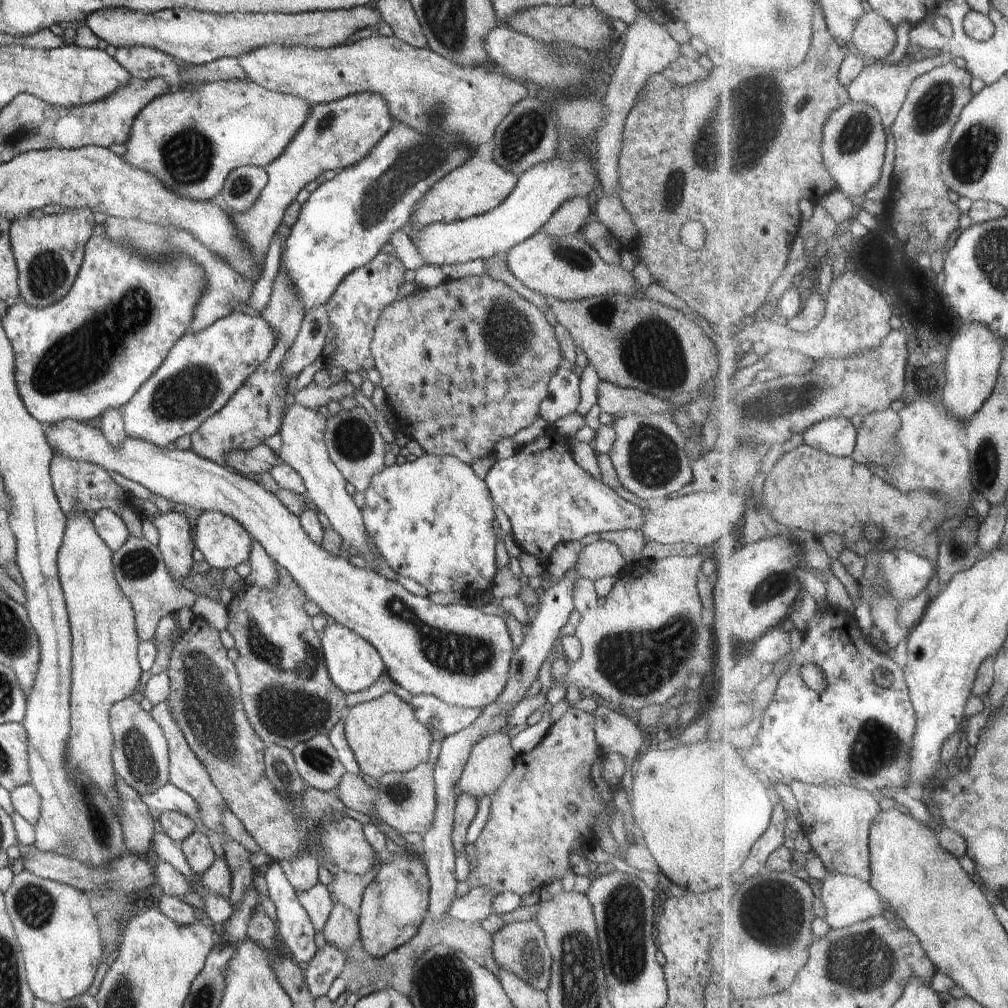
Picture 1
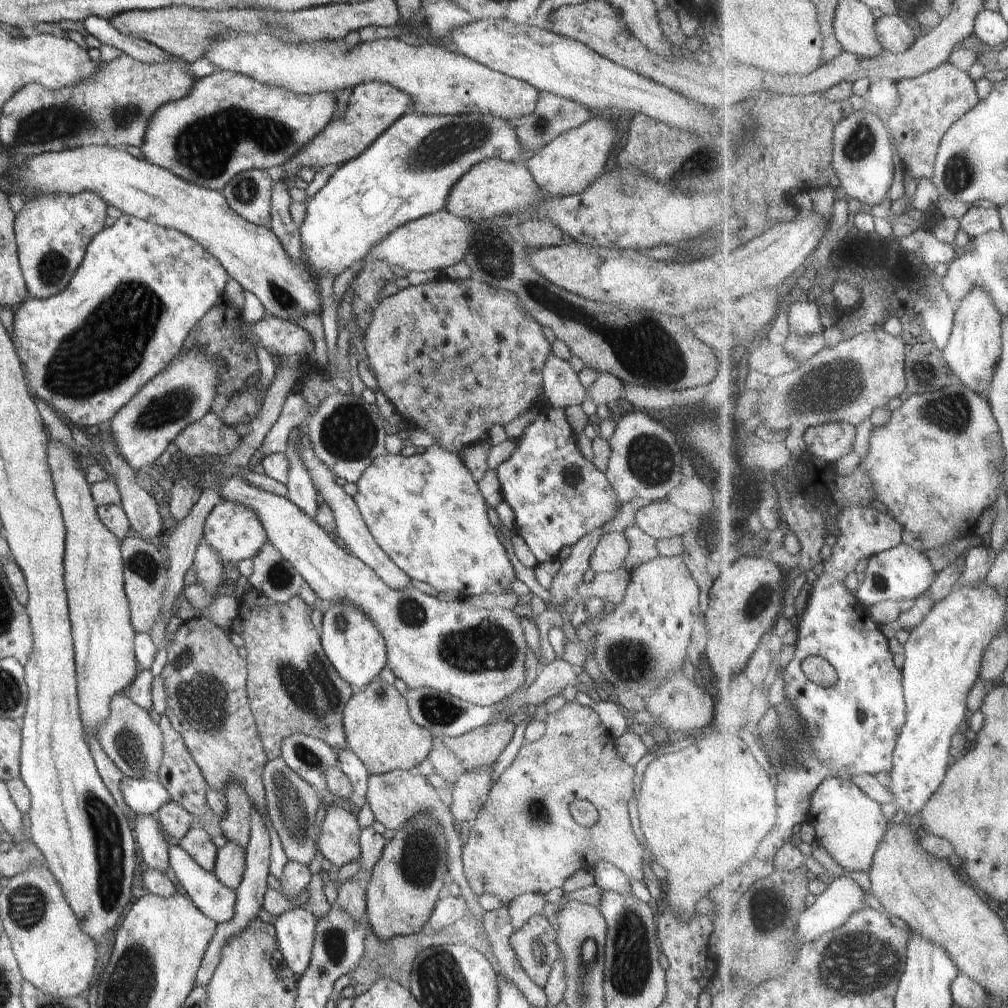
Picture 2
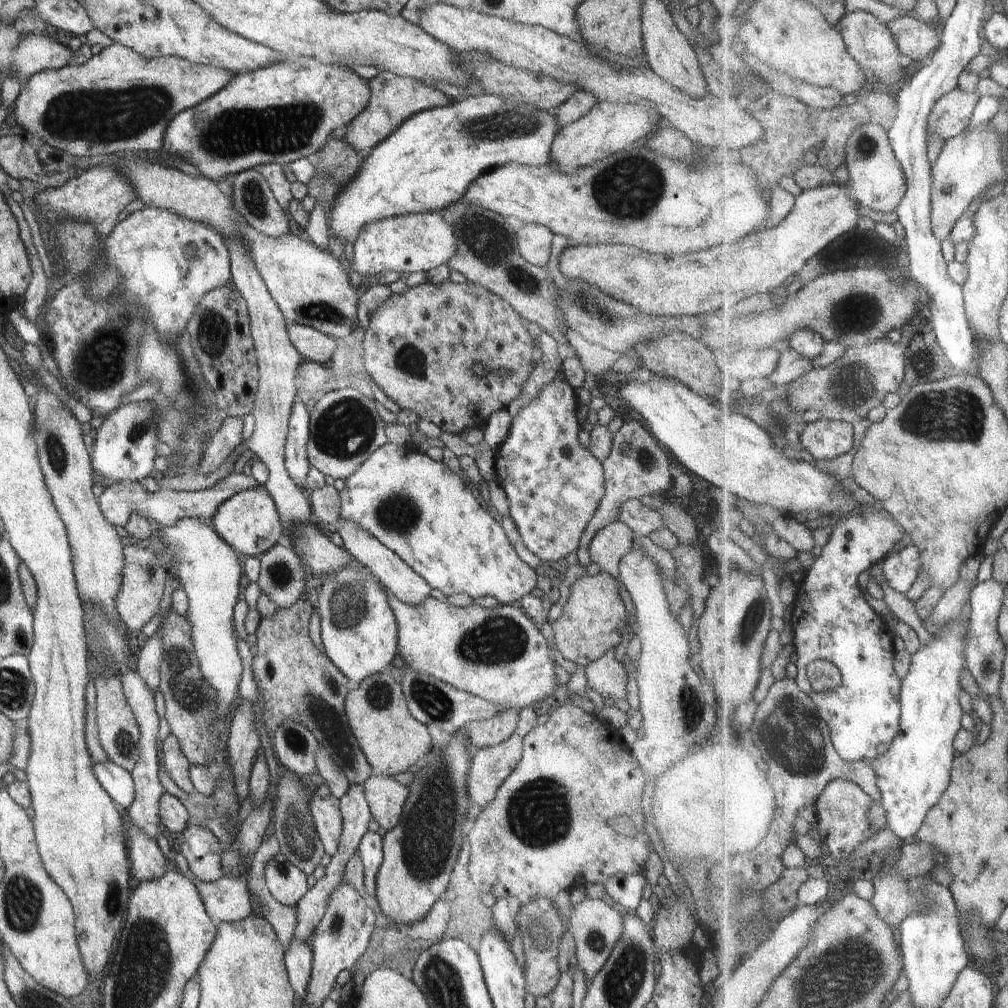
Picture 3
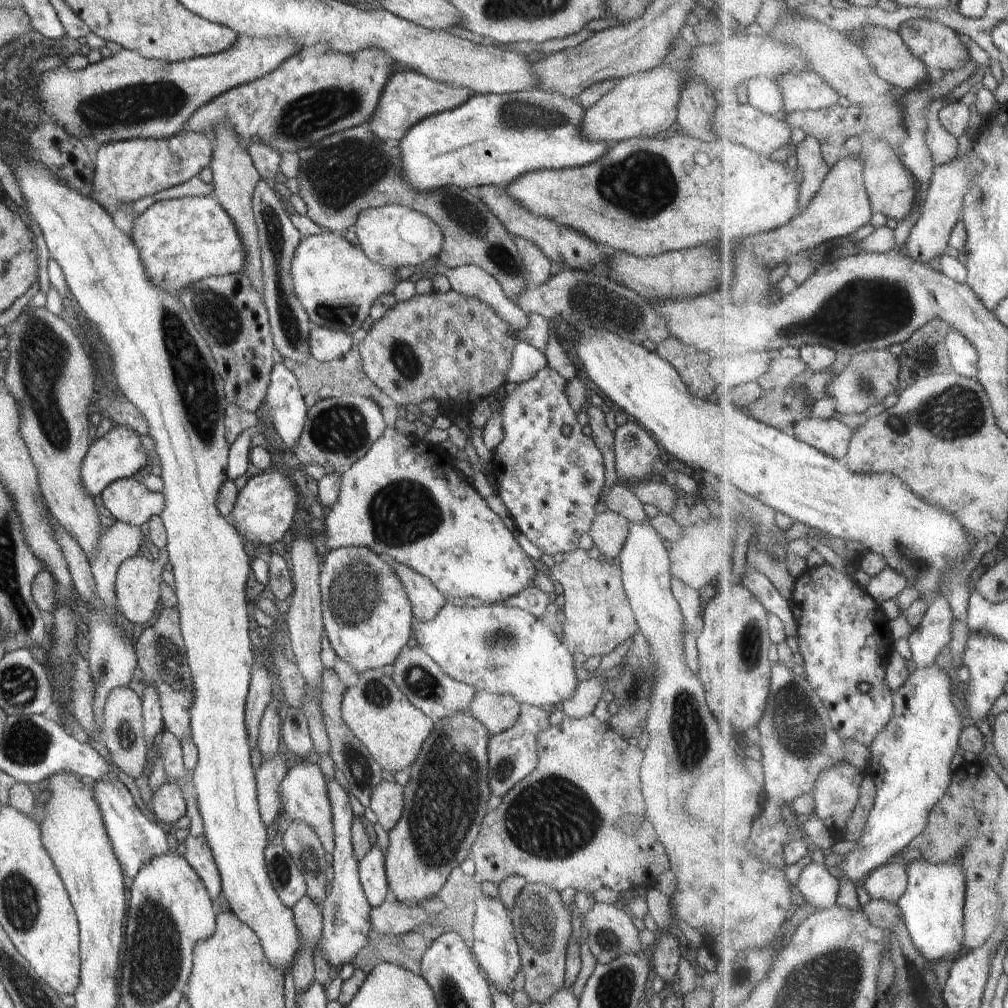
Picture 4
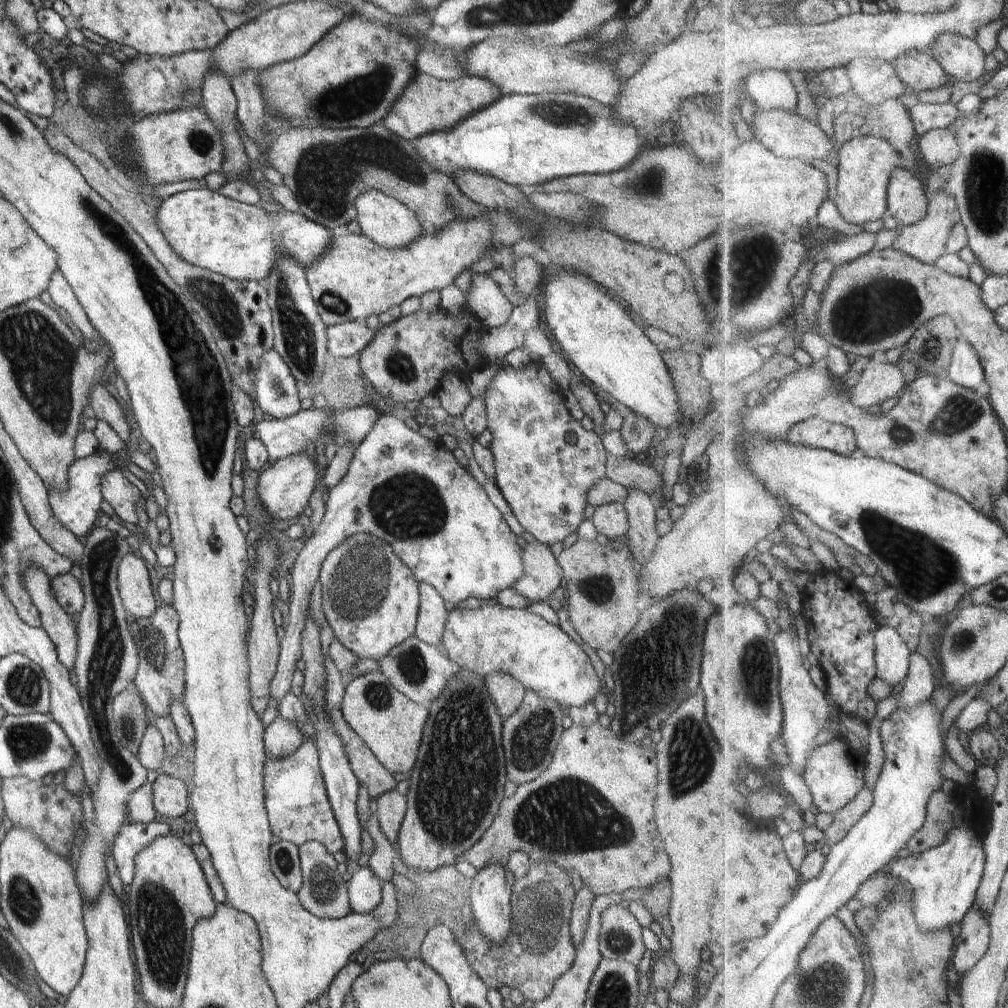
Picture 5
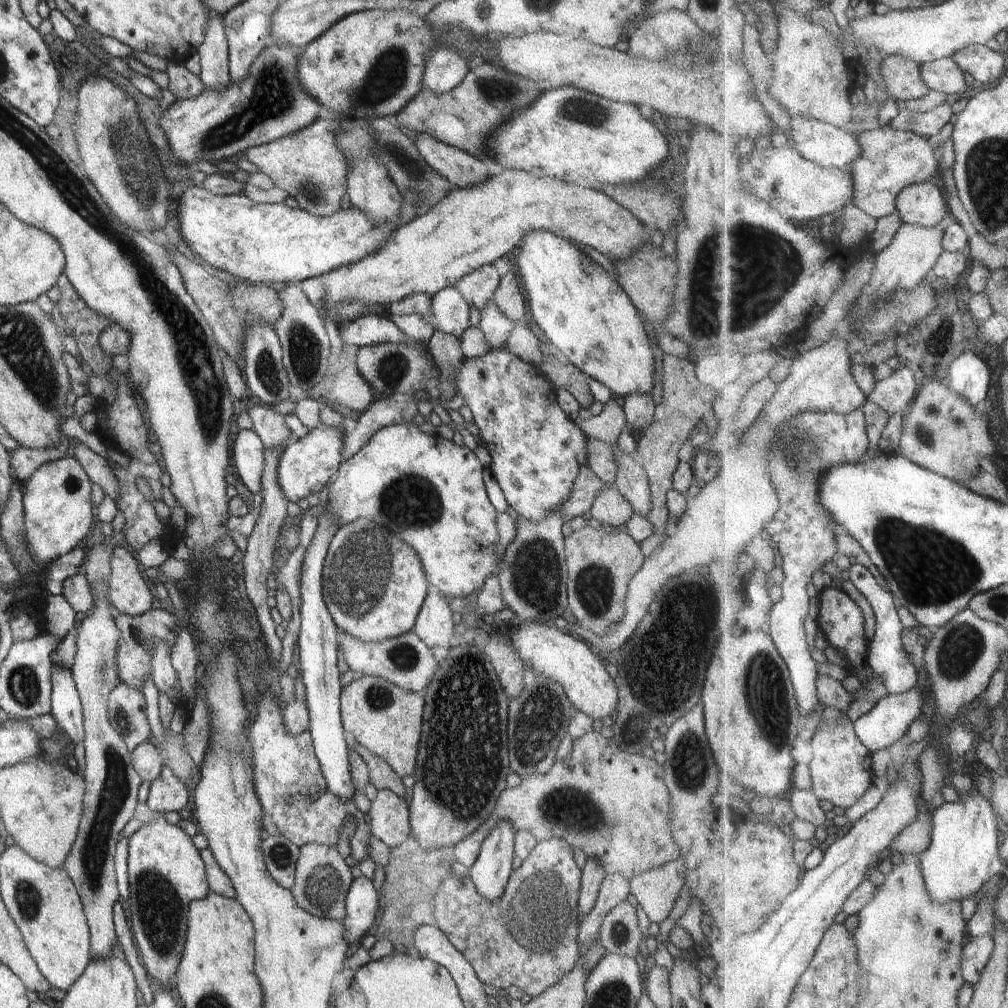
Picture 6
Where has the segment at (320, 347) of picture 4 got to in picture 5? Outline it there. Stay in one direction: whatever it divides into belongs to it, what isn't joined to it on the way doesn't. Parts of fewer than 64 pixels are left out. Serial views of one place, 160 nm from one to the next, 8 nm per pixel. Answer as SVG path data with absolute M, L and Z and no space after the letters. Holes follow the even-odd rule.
M365 321L329 326L326 329L328 352L337 359L358 355L366 348L375 332Z

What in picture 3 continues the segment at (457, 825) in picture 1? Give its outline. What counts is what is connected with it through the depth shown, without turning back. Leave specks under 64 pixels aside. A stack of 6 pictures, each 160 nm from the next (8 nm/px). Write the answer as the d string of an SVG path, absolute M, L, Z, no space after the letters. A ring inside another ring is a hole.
M533 707L519 709L519 719L514 734L507 738L502 744L486 747L472 751L469 775L466 779L466 792L470 807L473 804L485 807L490 804L496 796L498 788L507 779L507 776L517 767L523 753L524 737L537 725L536 713Z

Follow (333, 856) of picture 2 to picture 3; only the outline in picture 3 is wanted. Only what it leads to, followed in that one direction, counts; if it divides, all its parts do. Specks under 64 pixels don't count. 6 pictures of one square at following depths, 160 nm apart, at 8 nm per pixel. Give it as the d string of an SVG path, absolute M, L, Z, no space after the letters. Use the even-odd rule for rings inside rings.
M312 793L309 809L326 854L334 856L339 849L343 831L339 799L332 794L326 799L322 799Z

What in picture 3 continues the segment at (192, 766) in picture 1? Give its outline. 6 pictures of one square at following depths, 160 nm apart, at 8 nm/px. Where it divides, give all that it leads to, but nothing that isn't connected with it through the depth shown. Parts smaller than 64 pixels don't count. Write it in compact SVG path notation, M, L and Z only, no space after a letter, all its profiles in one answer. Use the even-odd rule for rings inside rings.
M170 733L162 743L162 762L168 776L181 788L186 794L195 792L194 785L189 777L190 761L180 748L178 739Z

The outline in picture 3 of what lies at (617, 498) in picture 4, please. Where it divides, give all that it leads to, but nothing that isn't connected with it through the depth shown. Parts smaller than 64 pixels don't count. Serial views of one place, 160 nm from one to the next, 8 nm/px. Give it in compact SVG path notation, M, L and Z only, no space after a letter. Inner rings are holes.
M630 499L621 504L619 520L627 524L634 535L645 537L666 527L660 512L644 505L640 499Z

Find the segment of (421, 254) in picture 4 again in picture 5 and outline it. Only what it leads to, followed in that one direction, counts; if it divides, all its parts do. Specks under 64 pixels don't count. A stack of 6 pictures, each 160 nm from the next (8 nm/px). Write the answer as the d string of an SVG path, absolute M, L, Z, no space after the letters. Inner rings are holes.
M377 190L363 193L354 201L354 204L361 233L379 247L388 250L401 249L424 234L418 217L407 206Z

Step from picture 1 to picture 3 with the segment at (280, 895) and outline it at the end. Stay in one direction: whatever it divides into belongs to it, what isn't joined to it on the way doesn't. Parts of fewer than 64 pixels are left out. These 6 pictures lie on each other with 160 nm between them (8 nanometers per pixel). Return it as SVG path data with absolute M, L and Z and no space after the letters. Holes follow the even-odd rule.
M293 935L285 951L283 951L283 955L291 987L295 995L303 1000L311 977L313 957L311 949L306 943L303 943L298 937Z

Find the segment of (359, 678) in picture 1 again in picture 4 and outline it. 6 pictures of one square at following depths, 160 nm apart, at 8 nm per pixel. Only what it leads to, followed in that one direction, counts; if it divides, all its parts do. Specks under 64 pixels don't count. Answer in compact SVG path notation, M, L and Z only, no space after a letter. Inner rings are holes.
M366 546L341 547L323 554L322 570L319 572L319 588L321 591L321 608L323 610L323 626L325 636L330 640L332 650L337 656L352 664L356 672L380 669L394 665L398 654L413 641L412 602L402 586L402 580Z

